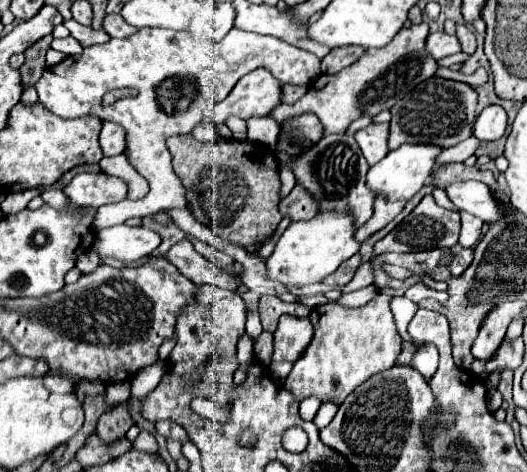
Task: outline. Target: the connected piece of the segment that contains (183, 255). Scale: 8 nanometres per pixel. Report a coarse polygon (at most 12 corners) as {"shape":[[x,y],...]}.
{"shape":[[189,241],[165,253],[195,285],[235,291],[235,279],[195,253]]}

